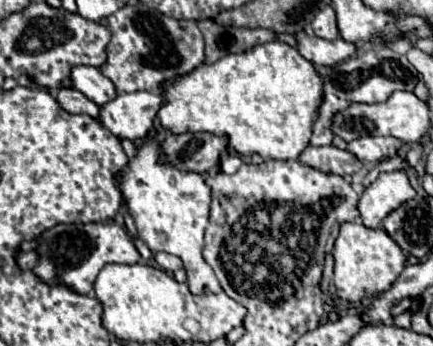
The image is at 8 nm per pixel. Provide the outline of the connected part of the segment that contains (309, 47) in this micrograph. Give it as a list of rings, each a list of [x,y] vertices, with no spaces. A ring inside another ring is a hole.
[[[303,30],[295,34],[295,40],[297,40],[299,54],[315,66],[333,66],[357,52],[355,44],[351,42],[345,42],[341,38],[329,42],[317,36],[307,36]]]

